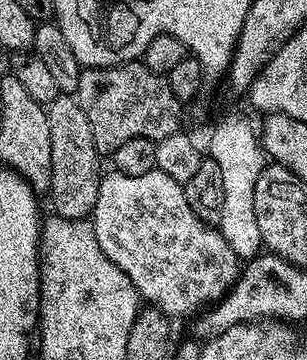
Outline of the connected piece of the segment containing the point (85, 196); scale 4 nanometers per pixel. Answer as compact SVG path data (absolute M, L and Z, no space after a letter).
M63 93L54 103L48 104L47 121L51 125L51 185L48 194L53 195L52 210L64 219L89 219L99 197L103 170L102 156L95 145L95 137L91 137L87 113L83 113L72 94Z

